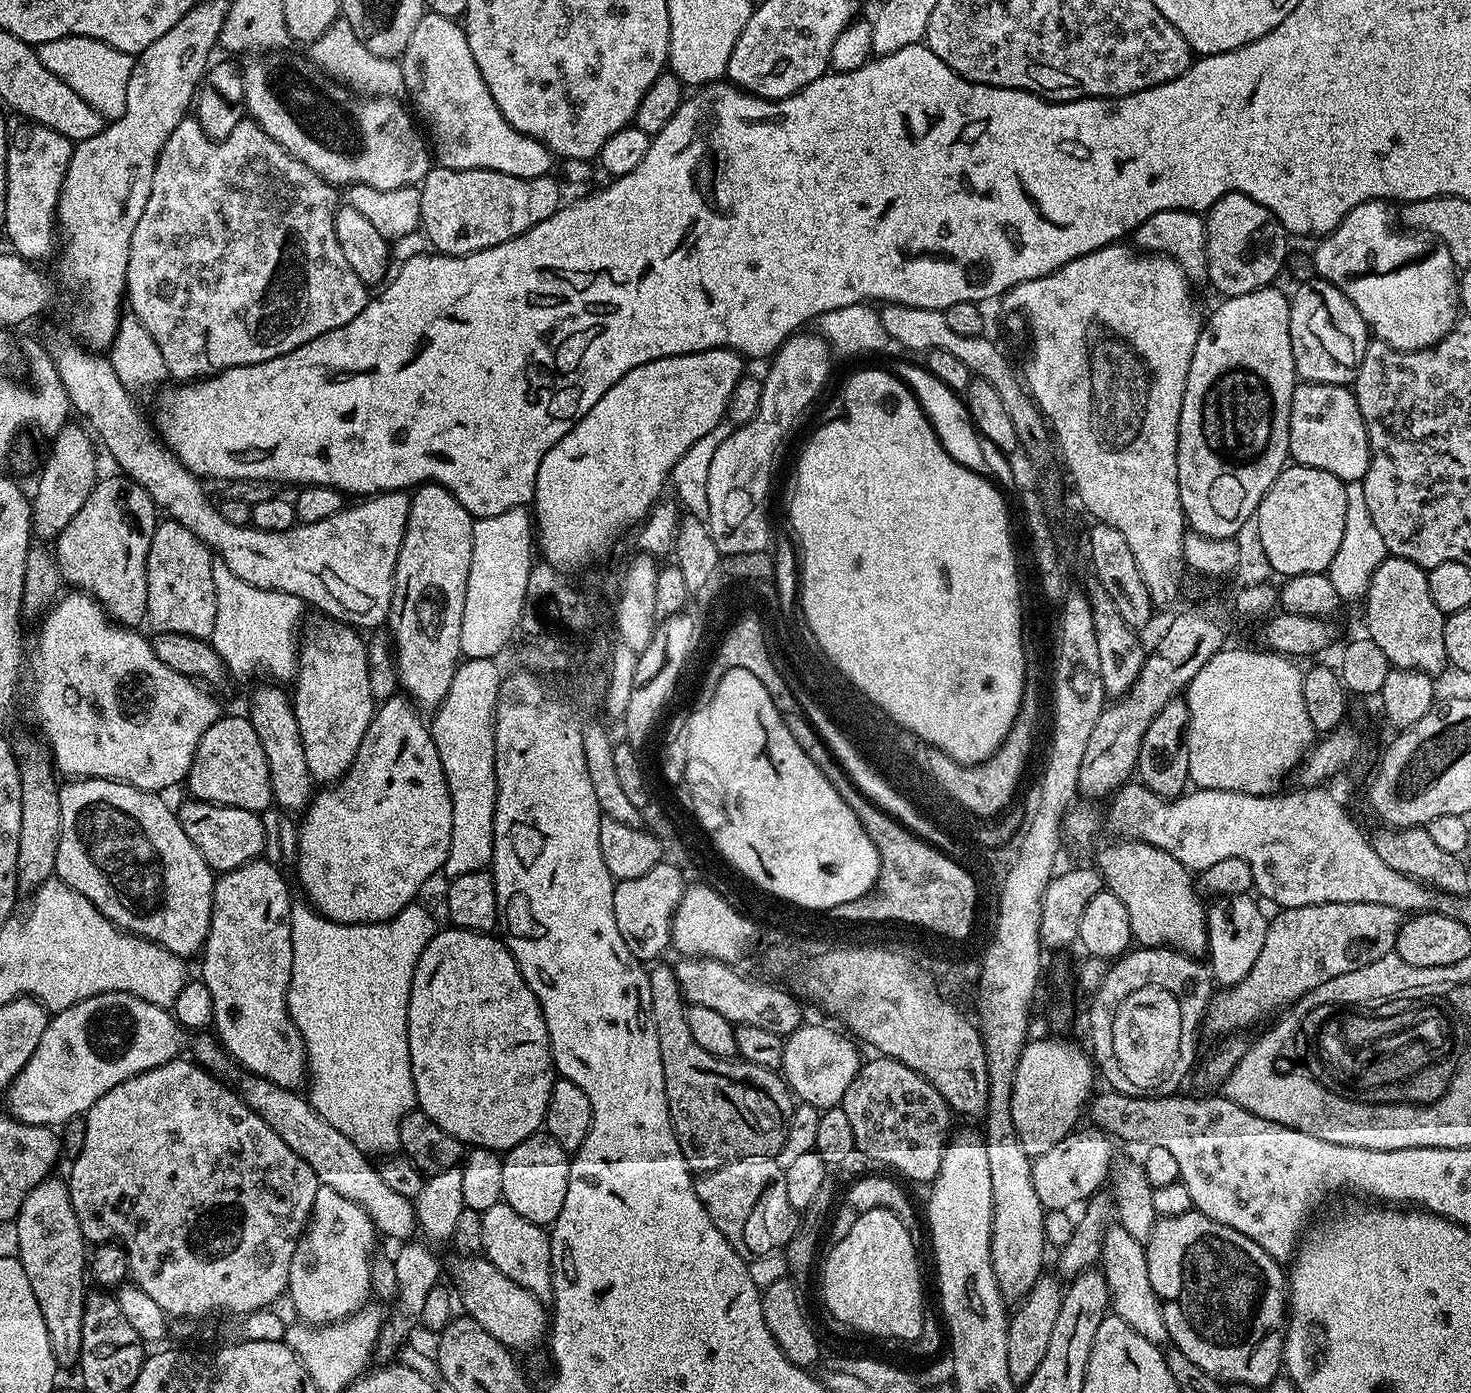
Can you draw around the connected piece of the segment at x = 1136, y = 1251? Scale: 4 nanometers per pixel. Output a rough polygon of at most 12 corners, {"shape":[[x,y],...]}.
{"shape":[[1119,1226],[1098,1264],[1111,1311],[1154,1345],[1168,1340],[1144,1244]]}

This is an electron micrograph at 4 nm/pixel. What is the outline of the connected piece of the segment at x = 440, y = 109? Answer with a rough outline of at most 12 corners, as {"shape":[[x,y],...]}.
{"shape":[[453,18],[400,65],[439,167],[536,178],[554,154],[498,110]]}

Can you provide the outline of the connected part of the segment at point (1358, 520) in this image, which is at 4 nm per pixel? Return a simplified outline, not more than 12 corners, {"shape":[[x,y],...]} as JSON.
{"shape":[[1346,483],[1346,527],[1326,575],[1342,598],[1367,597],[1390,553],[1366,506]]}

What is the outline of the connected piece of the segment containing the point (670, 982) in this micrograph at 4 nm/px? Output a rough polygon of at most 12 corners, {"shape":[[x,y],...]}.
{"shape":[[664,962],[649,971],[668,1109],[693,1173],[775,1157],[779,1071],[702,1050]]}

